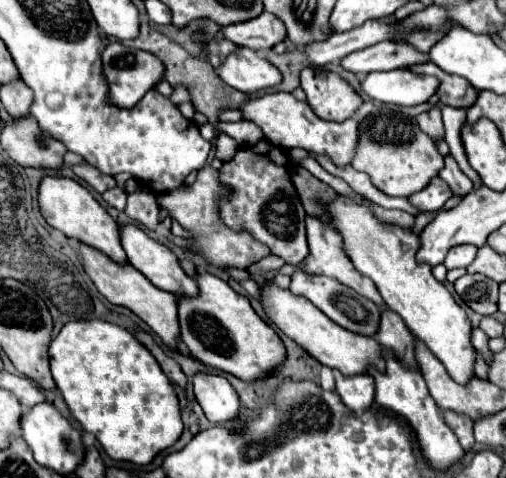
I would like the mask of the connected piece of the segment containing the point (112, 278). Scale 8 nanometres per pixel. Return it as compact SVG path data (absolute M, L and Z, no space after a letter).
M81 246L81 256L83 256L83 268L89 274L89 278L95 282L97 290L111 302L111 304L121 304L129 310L133 310L171 350L177 350L177 340L179 340L179 300L175 300L175 294L163 292L155 288L139 270L135 270L131 264L119 266L113 260L109 260L105 254L91 246Z

